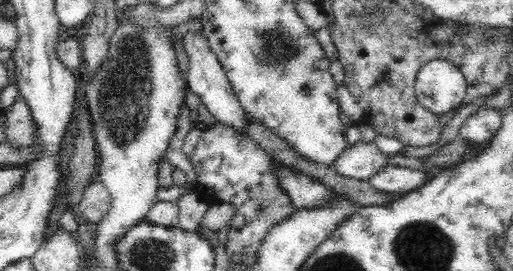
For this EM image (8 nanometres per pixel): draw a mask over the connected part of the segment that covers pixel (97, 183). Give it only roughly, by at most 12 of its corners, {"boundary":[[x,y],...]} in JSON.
{"boundary":[[93,178],[80,201],[82,215],[100,223],[110,211],[106,186]]}

